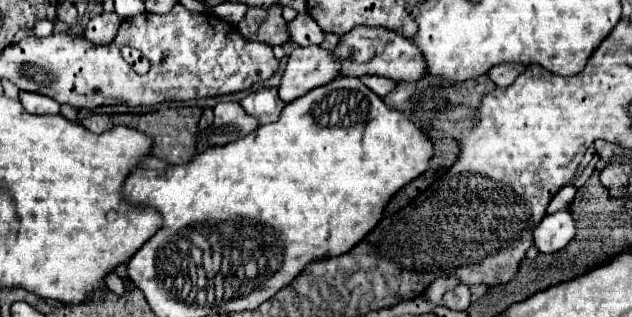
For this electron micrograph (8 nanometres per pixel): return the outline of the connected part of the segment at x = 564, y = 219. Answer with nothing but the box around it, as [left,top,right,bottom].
[535,209,575,253]

